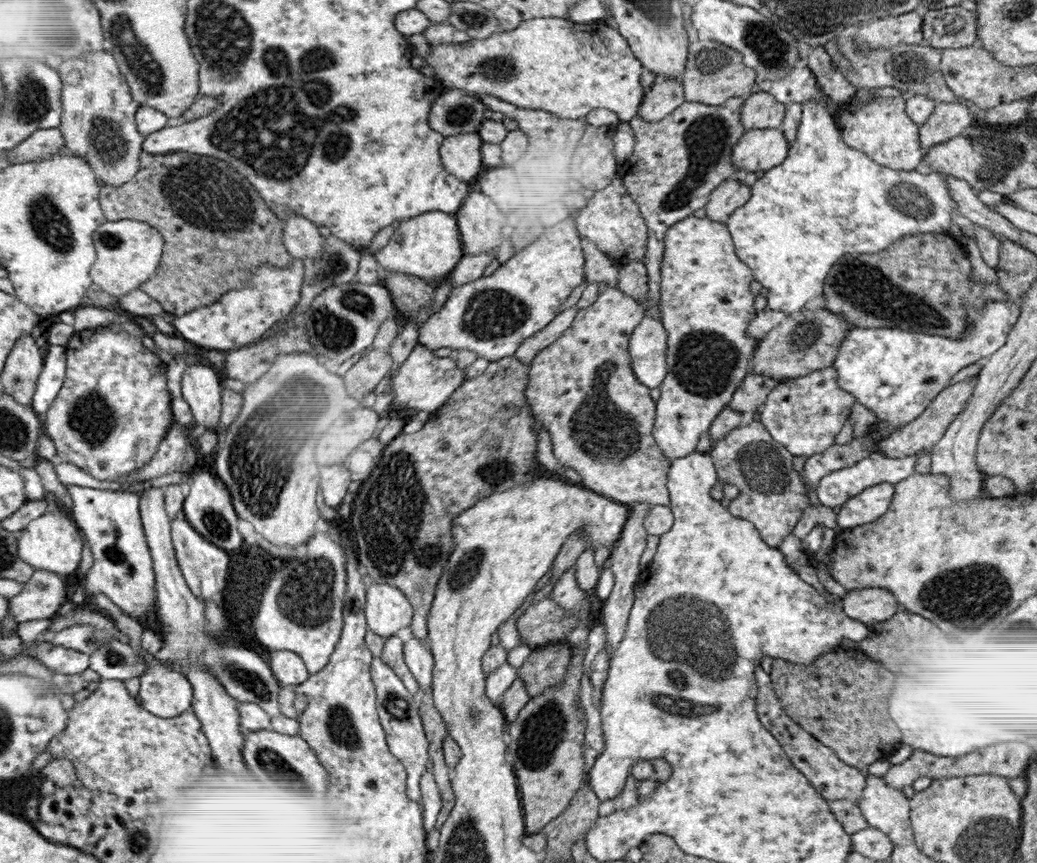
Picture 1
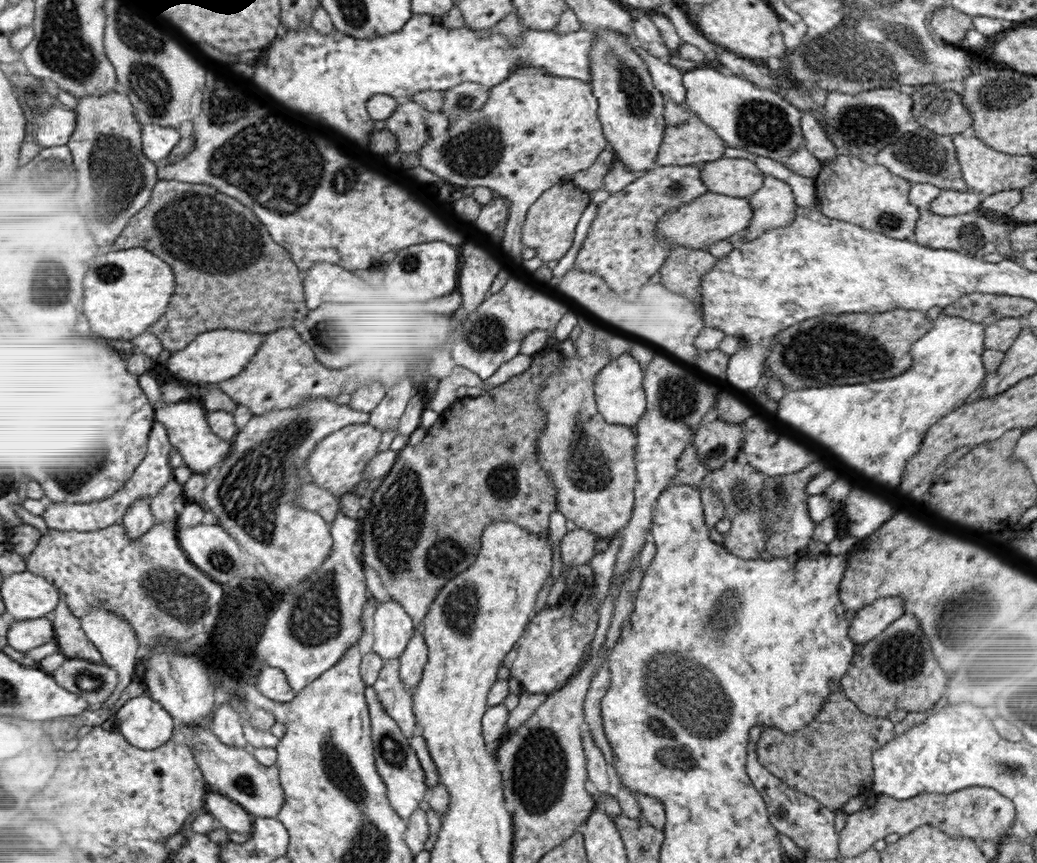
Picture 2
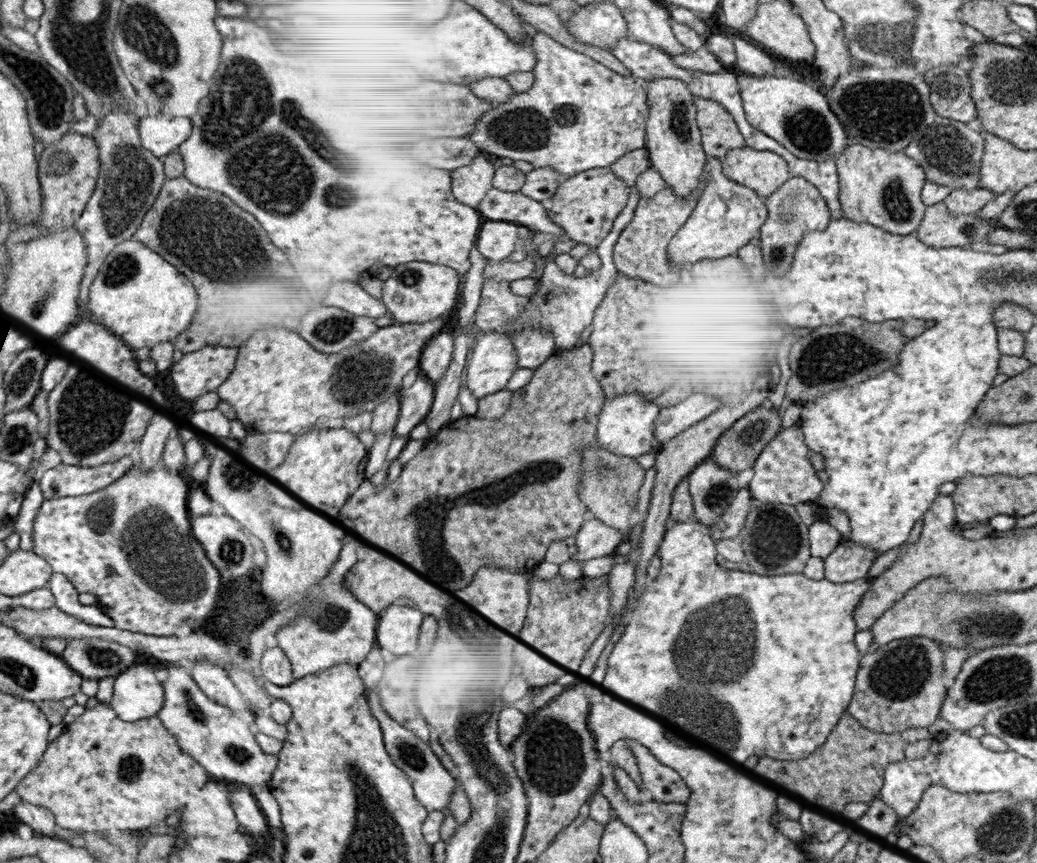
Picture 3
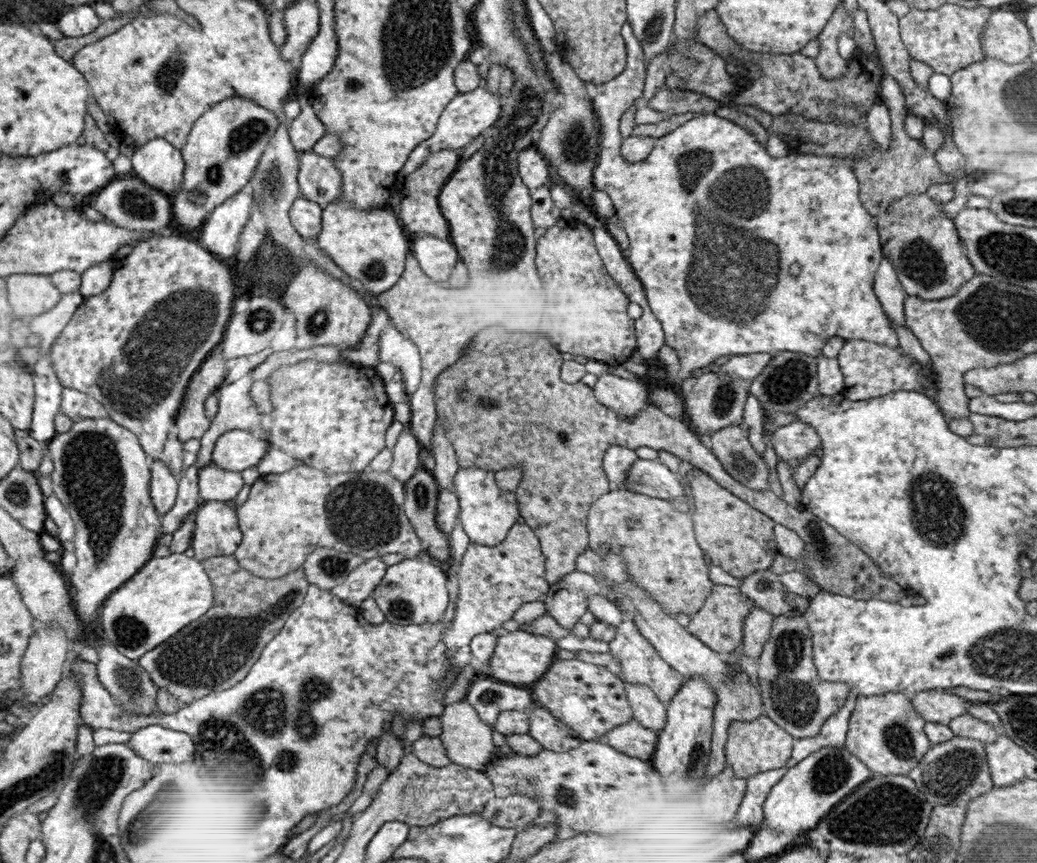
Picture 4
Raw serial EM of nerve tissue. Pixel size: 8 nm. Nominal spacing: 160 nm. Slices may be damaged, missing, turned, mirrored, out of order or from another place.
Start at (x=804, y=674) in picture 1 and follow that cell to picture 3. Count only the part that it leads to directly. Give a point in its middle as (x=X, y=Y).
(x=850, y=767)

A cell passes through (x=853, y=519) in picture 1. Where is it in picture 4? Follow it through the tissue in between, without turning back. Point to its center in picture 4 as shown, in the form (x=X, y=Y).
(x=947, y=517)

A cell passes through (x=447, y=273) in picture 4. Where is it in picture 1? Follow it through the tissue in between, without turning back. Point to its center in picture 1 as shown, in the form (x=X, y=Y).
(x=389, y=610)

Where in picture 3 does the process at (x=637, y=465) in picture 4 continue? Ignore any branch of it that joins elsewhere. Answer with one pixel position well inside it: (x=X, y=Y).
(x=668, y=422)

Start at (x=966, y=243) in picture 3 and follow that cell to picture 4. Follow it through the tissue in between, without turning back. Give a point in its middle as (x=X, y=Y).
(x=936, y=706)

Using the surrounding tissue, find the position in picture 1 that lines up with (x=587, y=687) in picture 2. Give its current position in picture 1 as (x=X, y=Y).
(x=601, y=640)

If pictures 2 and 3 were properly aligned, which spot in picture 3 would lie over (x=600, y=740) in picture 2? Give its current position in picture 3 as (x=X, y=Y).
(x=607, y=727)

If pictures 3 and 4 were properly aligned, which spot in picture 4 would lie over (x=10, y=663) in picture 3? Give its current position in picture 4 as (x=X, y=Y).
(x=32, y=200)

